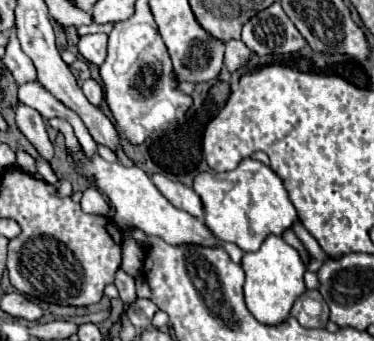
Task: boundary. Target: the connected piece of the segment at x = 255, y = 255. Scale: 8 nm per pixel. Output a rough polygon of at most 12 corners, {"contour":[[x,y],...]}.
{"contour":[[270,234],[246,252],[246,306],[262,324],[288,318],[306,290],[296,248]]}

